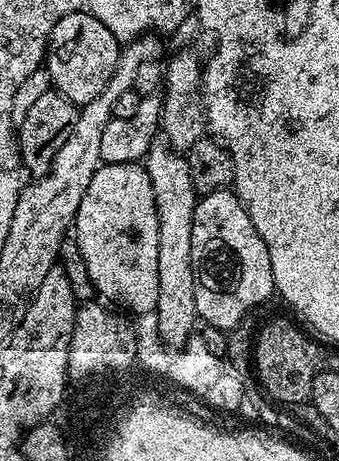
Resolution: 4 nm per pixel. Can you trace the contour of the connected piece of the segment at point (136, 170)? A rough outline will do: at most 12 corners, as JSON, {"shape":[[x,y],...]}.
{"shape":[[102,164],[74,234],[101,299],[158,304],[158,212],[143,165]]}

